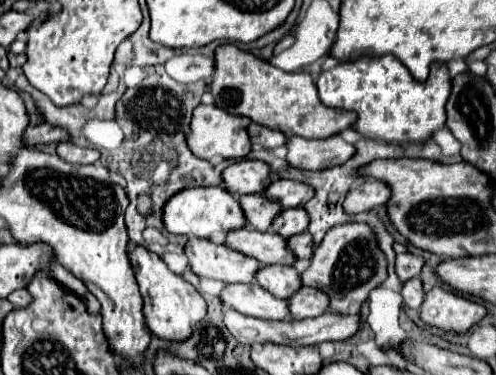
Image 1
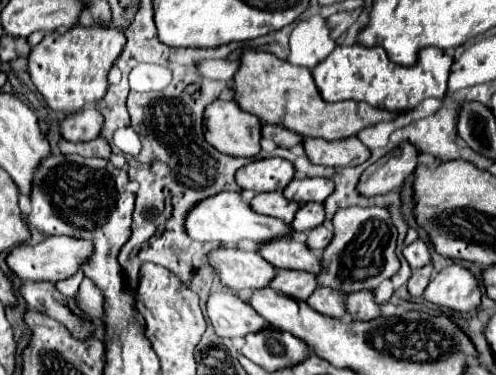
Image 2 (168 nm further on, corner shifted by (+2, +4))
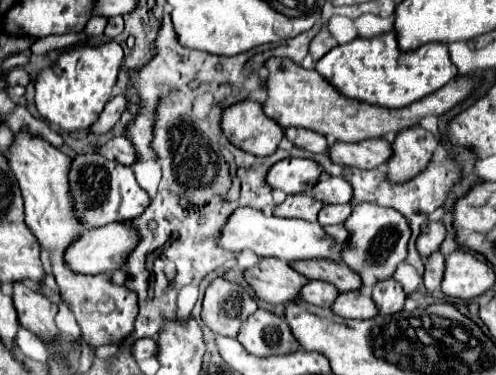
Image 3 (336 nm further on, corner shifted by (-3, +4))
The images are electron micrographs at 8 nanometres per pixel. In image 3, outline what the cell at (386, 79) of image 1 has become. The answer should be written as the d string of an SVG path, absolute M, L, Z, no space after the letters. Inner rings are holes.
M382 33L370 39L354 39L330 49L318 63L316 71L326 77L340 93L372 105L406 107L452 81L458 75L444 43L426 43L416 51L398 49L396 33Z

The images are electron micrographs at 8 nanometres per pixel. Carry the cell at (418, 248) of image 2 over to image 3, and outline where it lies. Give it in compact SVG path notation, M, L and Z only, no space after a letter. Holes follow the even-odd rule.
M442 221L428 223L426 229L420 233L420 237L416 241L422 259L426 259L430 253L434 253L440 247L440 243L444 241L444 237L446 237L446 229L444 229Z

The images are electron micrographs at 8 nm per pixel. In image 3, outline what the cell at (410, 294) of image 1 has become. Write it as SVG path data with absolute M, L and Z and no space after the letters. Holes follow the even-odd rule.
M440 251L432 253L426 259L426 271L424 271L424 285L428 291L436 291L442 283L442 275L444 275L444 255Z

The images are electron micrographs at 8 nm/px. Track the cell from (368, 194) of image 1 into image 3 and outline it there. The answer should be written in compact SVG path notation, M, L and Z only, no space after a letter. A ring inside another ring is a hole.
M412 127L398 133L394 141L394 155L386 165L388 177L394 183L412 179L430 163L438 145L438 137L422 127Z

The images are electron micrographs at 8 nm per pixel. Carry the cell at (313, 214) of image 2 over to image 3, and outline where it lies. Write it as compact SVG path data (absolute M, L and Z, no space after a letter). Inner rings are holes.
M326 205L318 215L318 223L322 227L334 225L334 223L344 223L350 213L352 213L352 205Z

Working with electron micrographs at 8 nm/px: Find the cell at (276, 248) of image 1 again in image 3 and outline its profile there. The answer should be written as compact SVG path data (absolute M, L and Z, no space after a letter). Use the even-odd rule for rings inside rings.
M296 261L290 263L298 273L302 273L308 279L318 279L332 283L340 293L346 291L358 291L362 287L360 275L346 267L344 263L336 261Z

